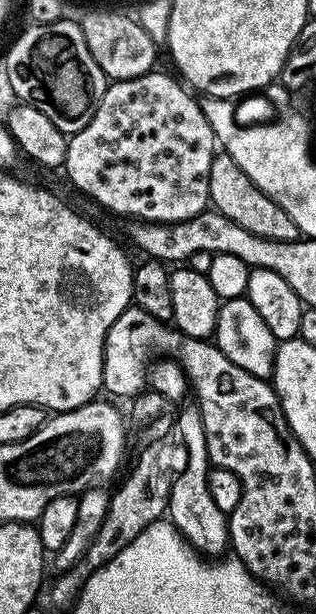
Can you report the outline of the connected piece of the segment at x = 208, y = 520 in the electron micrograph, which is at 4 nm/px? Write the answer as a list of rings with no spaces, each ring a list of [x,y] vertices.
[[[190,402],[186,406],[187,408],[179,414],[178,420],[176,416],[176,432],[177,435],[178,432],[182,435],[182,444],[186,447],[186,465],[183,466],[182,473],[174,476],[172,482],[166,507],[168,520],[199,554],[206,558],[218,558],[225,553],[222,551],[230,548],[230,522],[227,512],[216,506],[216,498],[212,498],[208,486],[212,465],[208,458],[202,412],[197,403]]]

